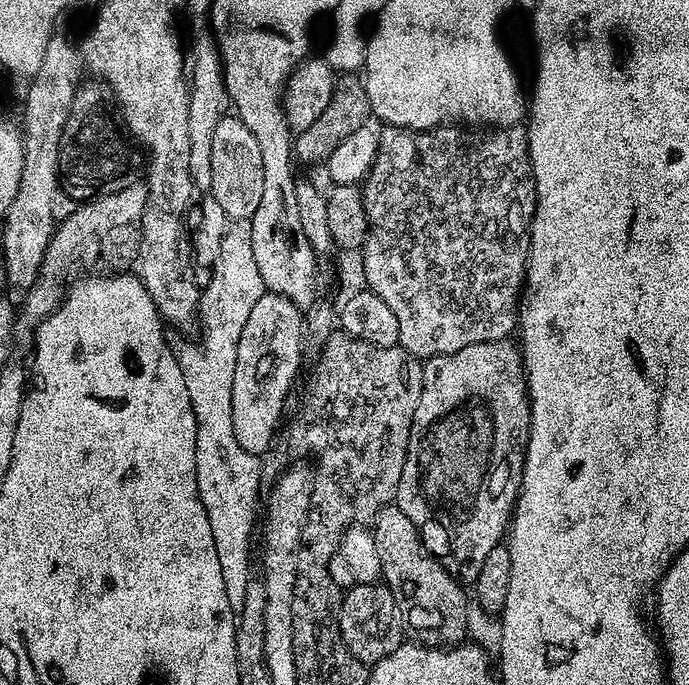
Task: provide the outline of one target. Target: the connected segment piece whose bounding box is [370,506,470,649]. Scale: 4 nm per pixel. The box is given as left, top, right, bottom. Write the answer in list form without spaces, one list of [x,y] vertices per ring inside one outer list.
[[[389,506],[383,508],[376,515],[370,531],[373,538],[376,539],[376,545],[378,546],[378,562],[382,562],[380,575],[383,583],[387,584],[388,589],[394,594],[396,601],[400,603],[400,615],[404,618],[407,635],[415,643],[427,644],[430,648],[446,649],[465,643],[468,634],[466,630],[466,610],[470,603],[469,593],[467,596],[460,589],[463,588],[461,581],[455,580],[442,567],[439,560],[430,554],[430,550],[426,550],[426,546],[420,541],[420,535],[414,526],[414,522],[410,522],[410,518],[406,518],[406,514],[402,514],[400,508]]]

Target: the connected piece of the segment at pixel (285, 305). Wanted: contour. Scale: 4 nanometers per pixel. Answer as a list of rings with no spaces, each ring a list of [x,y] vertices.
[[[265,291],[258,302],[254,302],[254,310],[250,310],[250,318],[246,326],[242,326],[242,338],[238,338],[238,358],[234,366],[234,390],[232,405],[234,406],[234,436],[238,438],[238,446],[250,454],[263,457],[273,447],[272,439],[276,436],[276,427],[280,424],[280,415],[284,412],[284,399],[300,372],[300,336],[305,335],[306,320],[301,308],[276,292]]]

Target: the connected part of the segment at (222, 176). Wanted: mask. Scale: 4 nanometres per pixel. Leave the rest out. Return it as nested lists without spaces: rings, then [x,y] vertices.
[[[229,114],[218,122],[218,130],[214,130],[214,182],[210,193],[211,199],[222,206],[222,210],[227,214],[229,220],[238,220],[241,222],[251,221],[254,210],[258,210],[258,202],[262,202],[262,150],[258,150],[256,136],[250,134],[240,117],[235,114]]]

